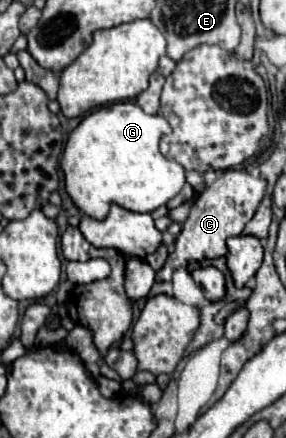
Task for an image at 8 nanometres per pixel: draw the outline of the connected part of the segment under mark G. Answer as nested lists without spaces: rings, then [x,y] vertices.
[[[131,101],[99,107],[83,117],[71,131],[61,159],[69,197],[93,219],[103,219],[111,203],[137,213],[151,213],[165,205],[185,183],[183,165],[163,157],[159,151],[159,141],[165,133],[171,133],[171,125],[163,115],[147,115]]]

